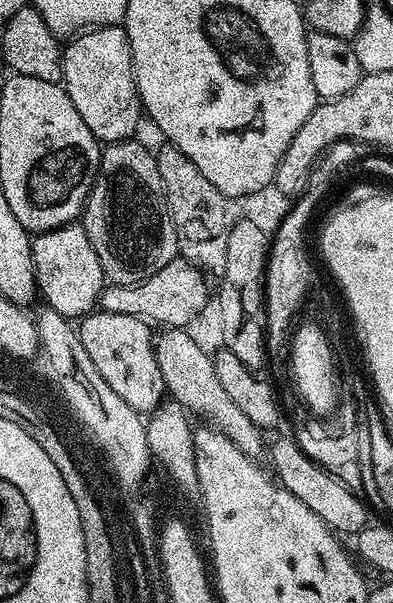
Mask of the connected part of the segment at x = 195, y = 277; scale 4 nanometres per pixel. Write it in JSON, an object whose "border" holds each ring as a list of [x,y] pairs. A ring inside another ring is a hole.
{"border":[[[175,257],[166,266],[159,268],[155,276],[137,282],[134,286],[106,285],[101,291],[100,309],[107,312],[123,312],[124,315],[133,315],[144,318],[150,323],[158,324],[165,328],[185,328],[201,314],[205,305],[210,305],[211,290],[204,282],[203,271],[200,266],[194,266],[183,257]]]}

